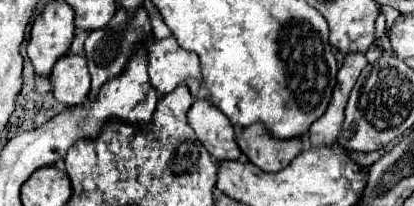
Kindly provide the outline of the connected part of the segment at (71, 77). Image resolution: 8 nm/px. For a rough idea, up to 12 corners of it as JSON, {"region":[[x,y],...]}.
{"region":[[61,56],[49,80],[65,106],[85,102],[91,88],[87,60]]}

